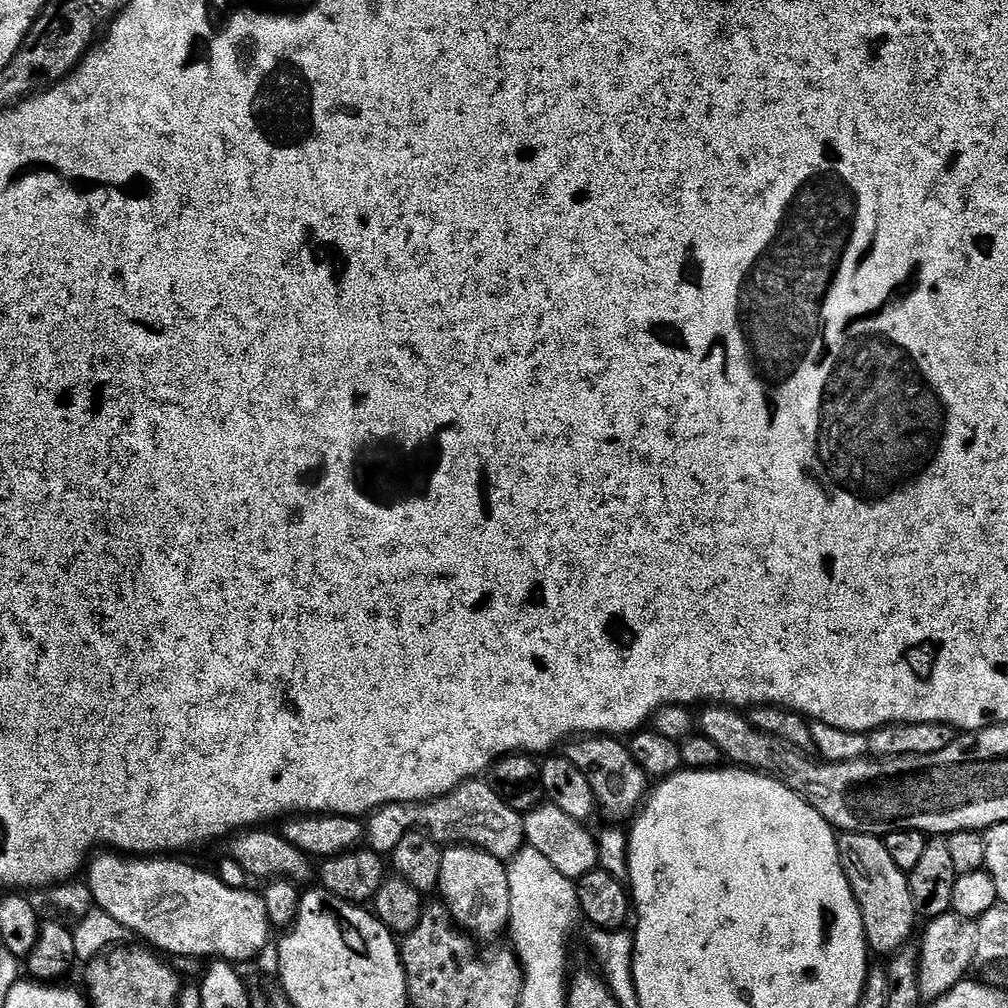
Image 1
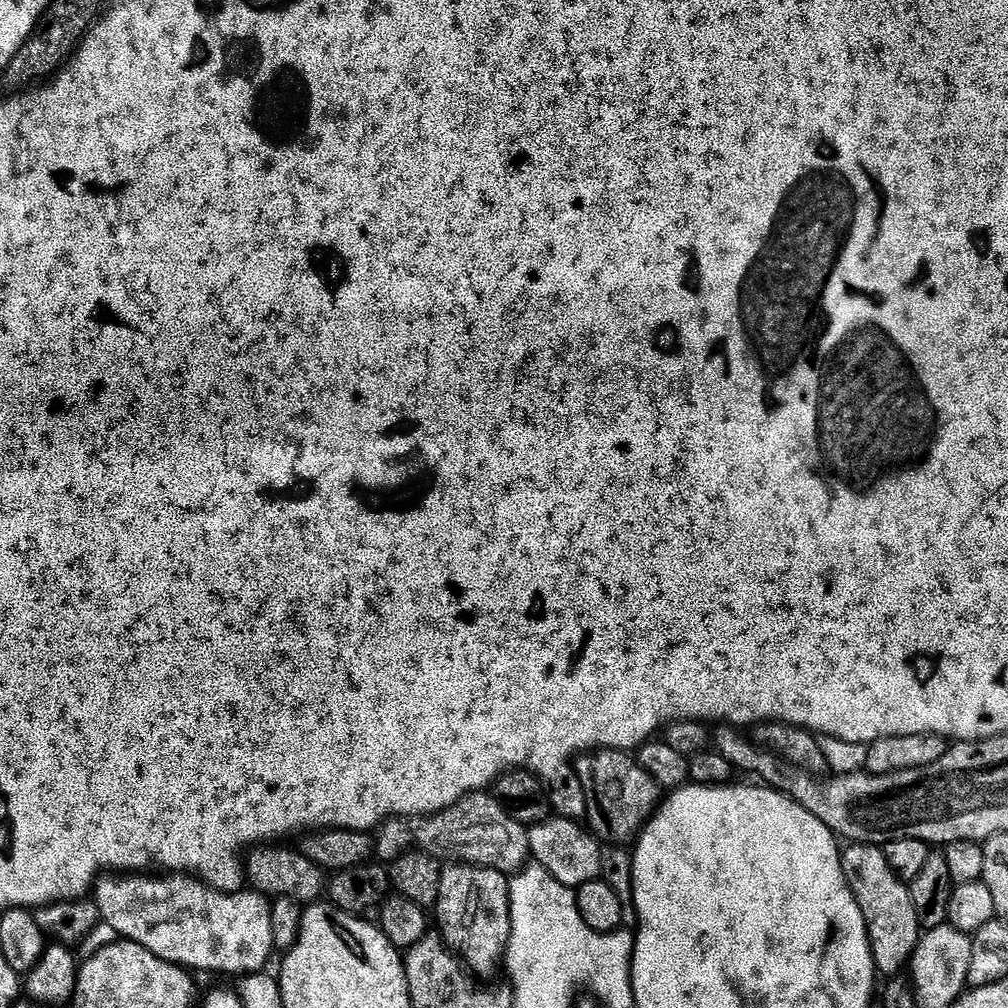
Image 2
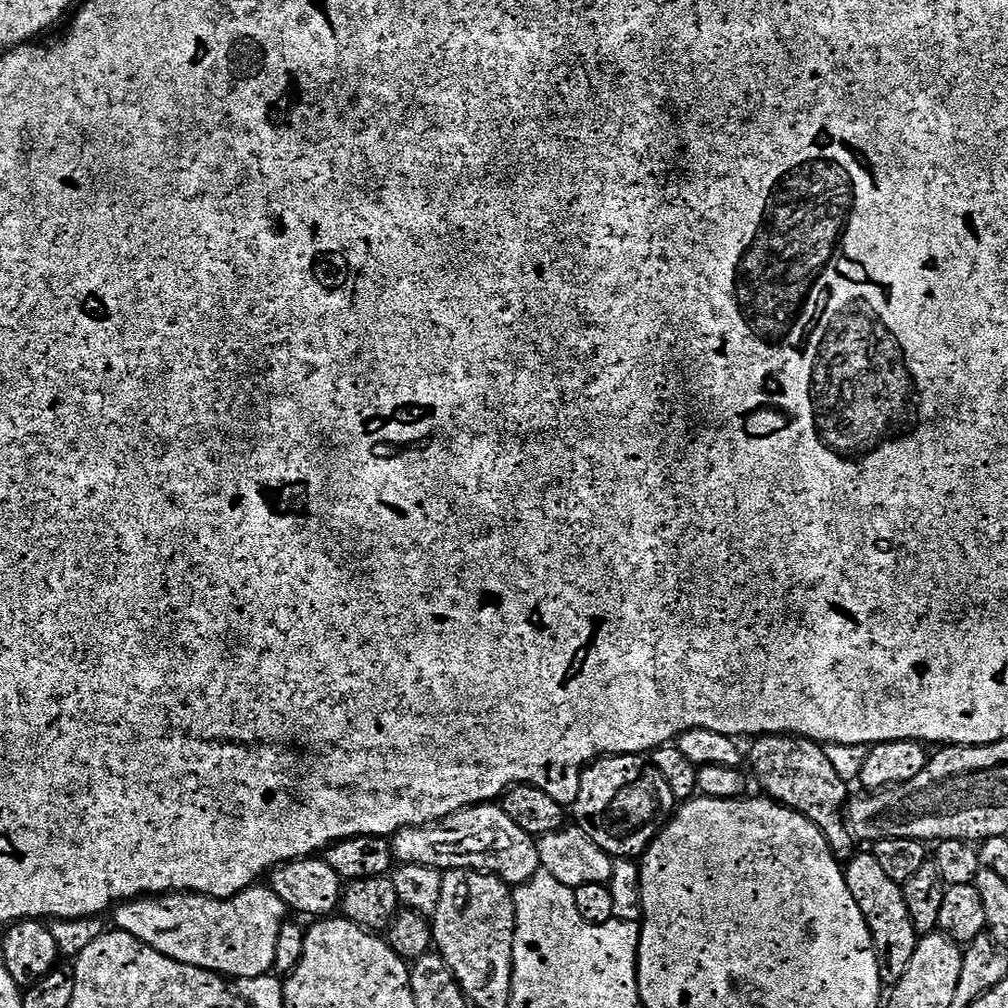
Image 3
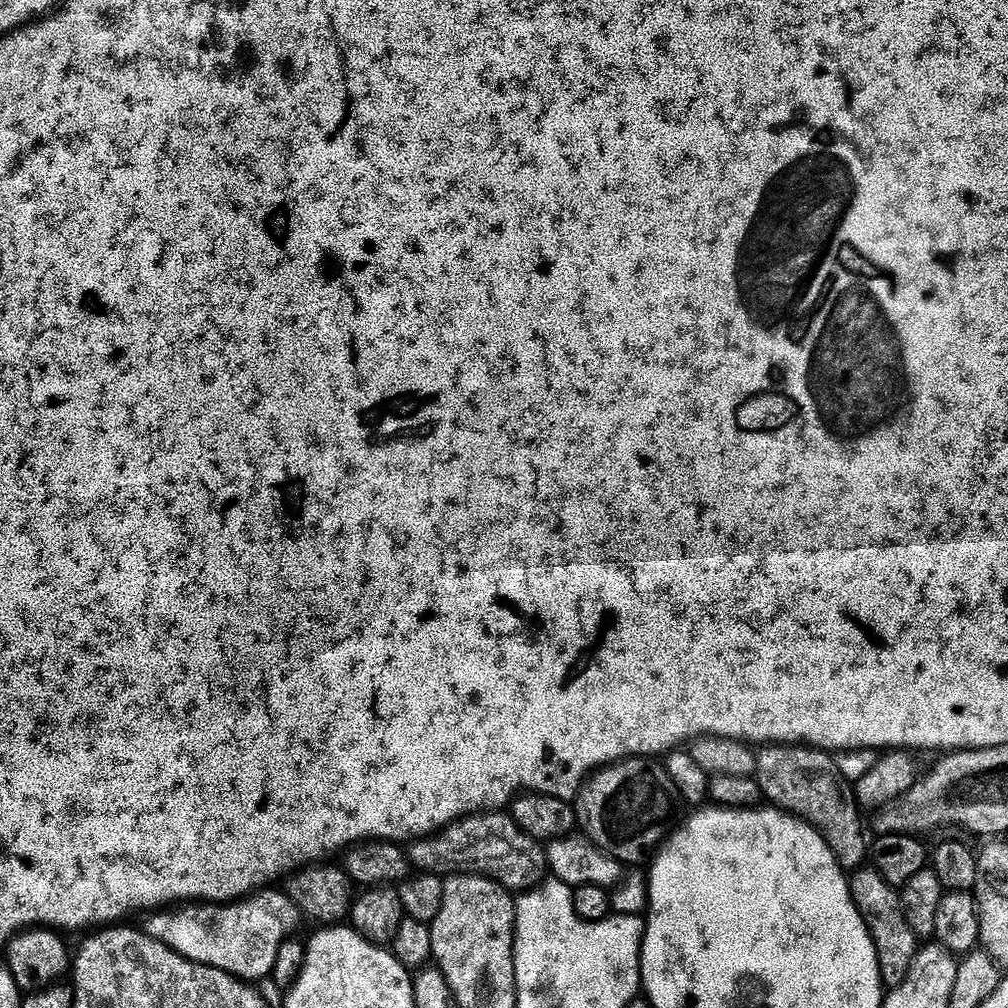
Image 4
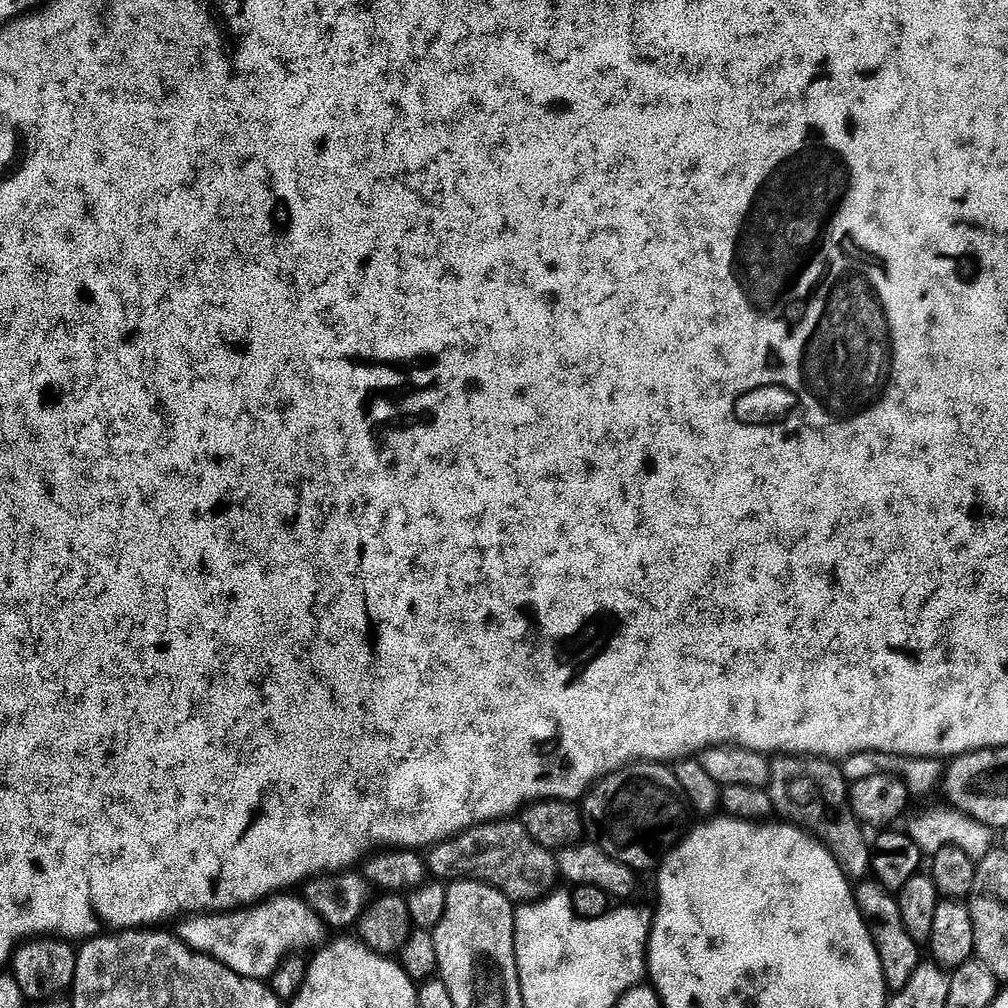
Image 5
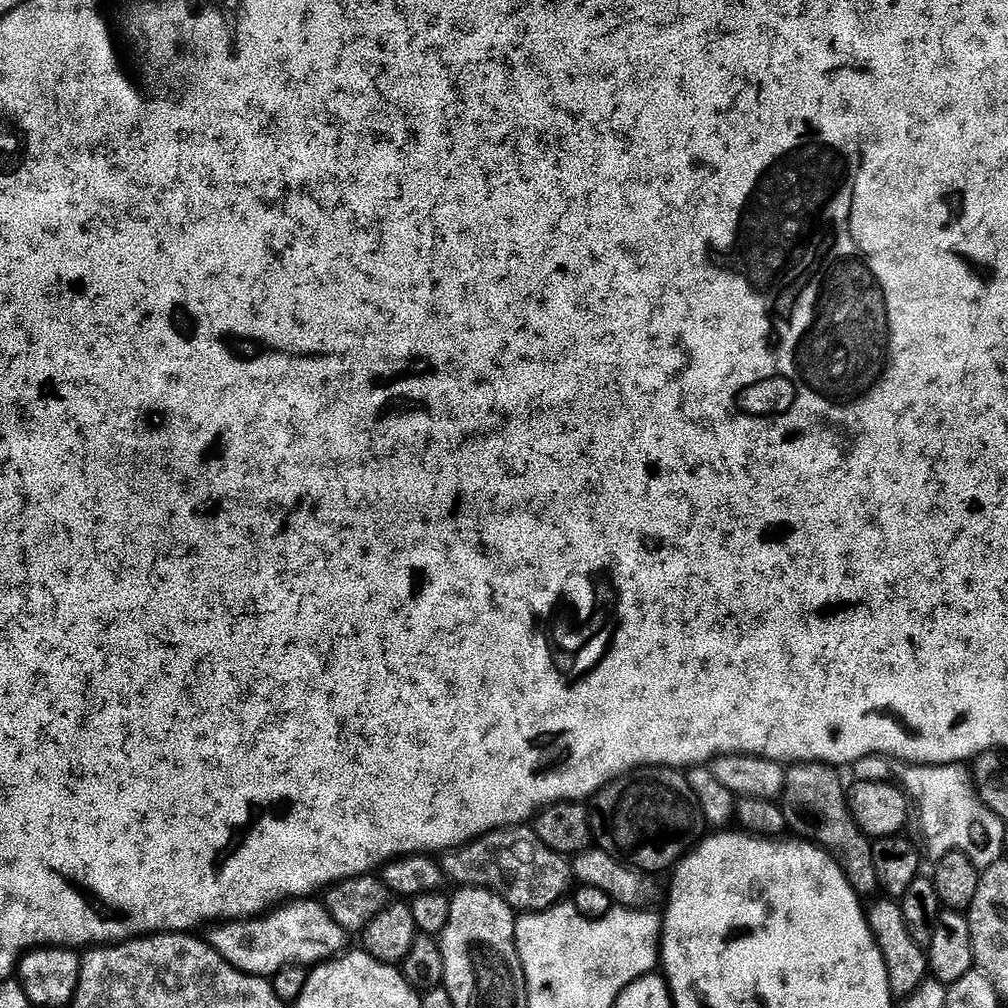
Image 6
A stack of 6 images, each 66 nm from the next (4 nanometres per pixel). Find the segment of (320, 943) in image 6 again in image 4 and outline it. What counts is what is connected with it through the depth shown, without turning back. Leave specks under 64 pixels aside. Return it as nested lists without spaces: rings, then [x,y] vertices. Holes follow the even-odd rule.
[[[261,890],[231,904],[180,906],[172,910],[177,912],[160,910],[147,917],[146,931],[158,942],[170,946],[170,950],[194,962],[214,966],[245,982],[257,982],[263,976],[271,977],[280,948],[302,923],[300,911],[287,891],[272,891],[276,890]]]

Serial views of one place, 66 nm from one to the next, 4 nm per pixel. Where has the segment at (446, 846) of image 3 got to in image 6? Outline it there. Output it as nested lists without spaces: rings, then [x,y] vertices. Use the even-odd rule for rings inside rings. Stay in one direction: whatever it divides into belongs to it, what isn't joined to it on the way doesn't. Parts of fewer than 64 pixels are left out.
[[[509,826],[487,832],[483,838],[463,845],[459,850],[449,851],[443,857],[442,867],[449,881],[457,880],[460,886],[489,888],[520,914],[545,912],[561,903],[574,884],[571,863],[547,848],[528,826]]]

